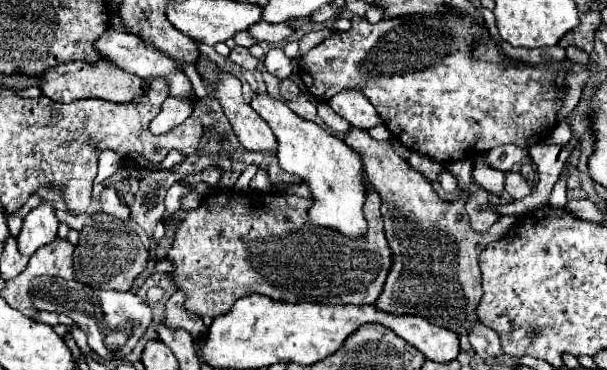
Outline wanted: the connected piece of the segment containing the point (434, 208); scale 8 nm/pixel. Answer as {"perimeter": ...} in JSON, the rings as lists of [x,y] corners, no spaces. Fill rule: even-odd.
{"perimeter":[[[351,128],[351,132],[345,134],[345,140],[347,146],[361,156],[365,180],[371,182],[381,194],[385,234],[393,250],[393,266],[375,306],[389,314],[427,318],[431,324],[453,330],[459,336],[469,334],[473,322],[477,322],[477,306],[483,296],[477,258],[489,242],[499,240],[511,229],[516,217],[502,216],[487,232],[479,234],[469,224],[465,212],[465,195],[454,203],[443,202],[431,188],[431,182],[437,180],[437,174],[445,170],[441,164],[413,152],[409,158],[409,164],[413,166],[411,168],[397,156],[397,152],[391,148],[391,142],[377,142],[359,128]]]}

